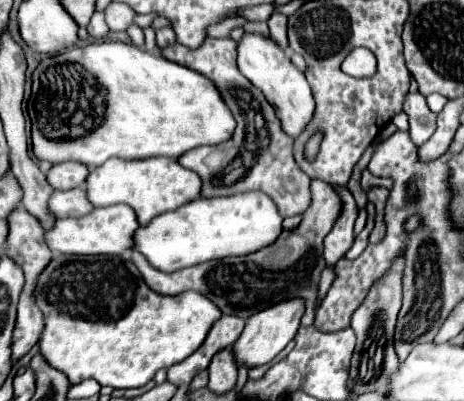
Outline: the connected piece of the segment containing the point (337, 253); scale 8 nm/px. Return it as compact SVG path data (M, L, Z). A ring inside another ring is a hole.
M333 184L333 186L335 186L335 190L339 190L339 198L343 198L343 210L339 212L339 218L335 220L331 234L327 234L327 238L325 238L327 266L333 266L351 248L351 244L353 244L353 222L357 218L357 206L355 206L351 192L345 186L337 186L337 184Z

